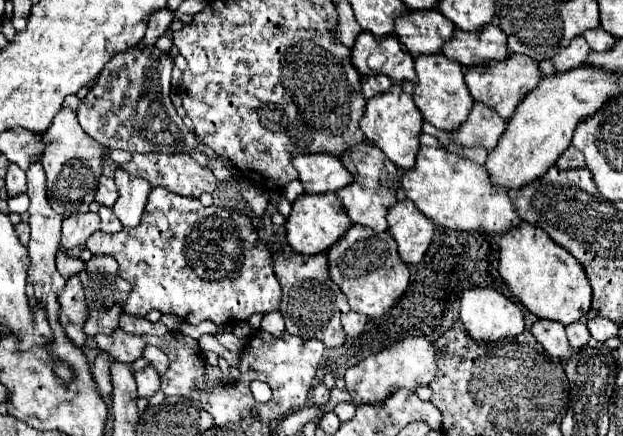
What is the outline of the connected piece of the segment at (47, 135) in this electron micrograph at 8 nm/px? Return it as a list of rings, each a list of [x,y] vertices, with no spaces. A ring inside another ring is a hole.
[[[64,107],[54,117],[52,125],[42,133],[44,141],[44,153],[42,165],[46,169],[46,189],[48,189],[48,201],[56,213],[72,213],[78,209],[78,205],[86,203],[90,205],[96,195],[96,181],[100,179],[106,161],[108,161],[108,149],[100,149],[92,137],[80,129],[80,123],[76,121],[76,111]]]

